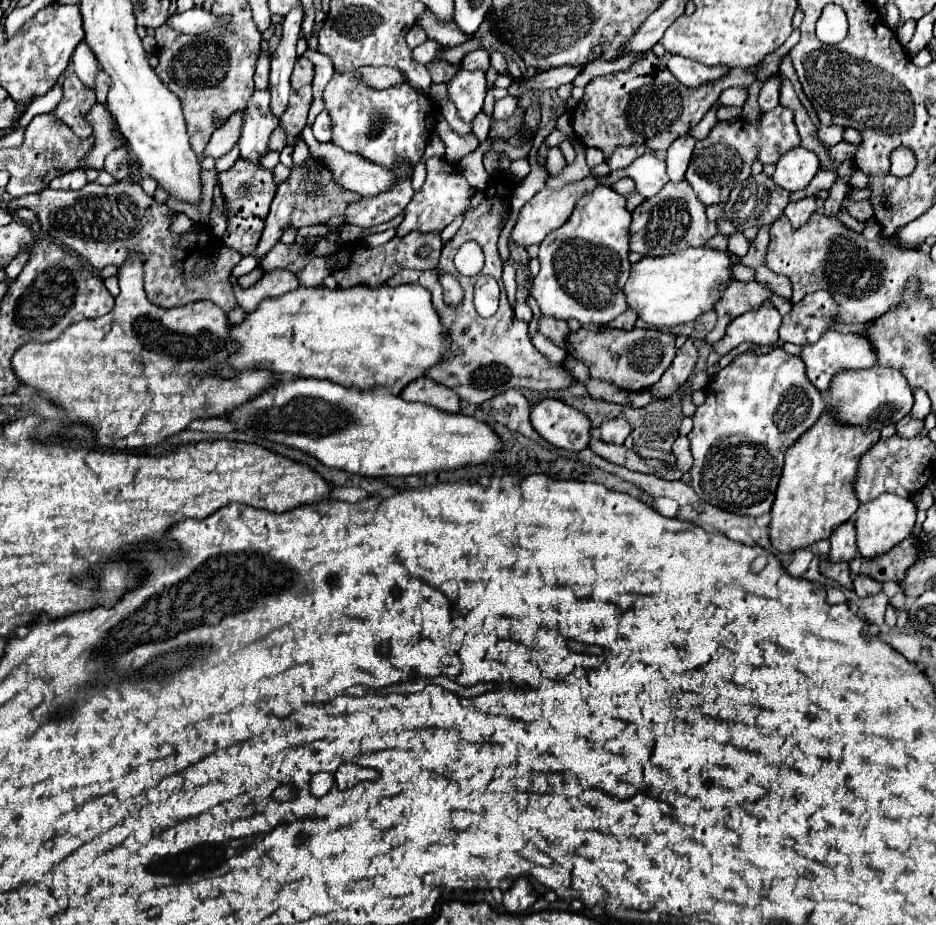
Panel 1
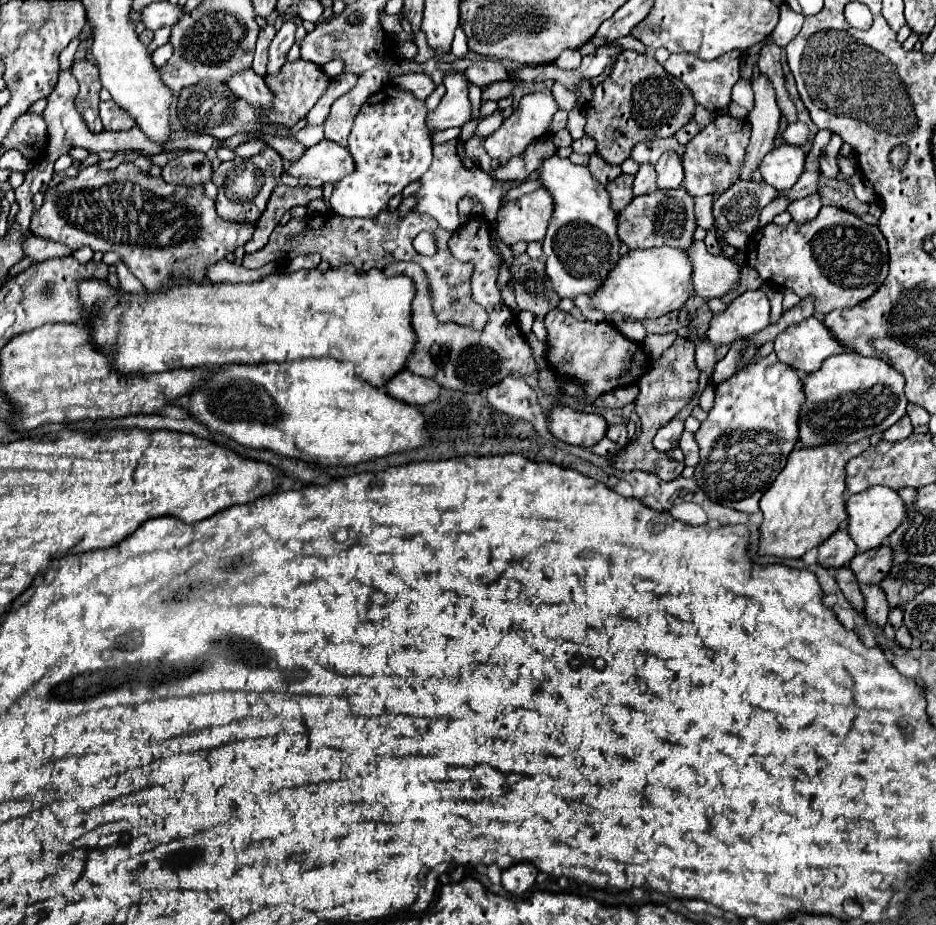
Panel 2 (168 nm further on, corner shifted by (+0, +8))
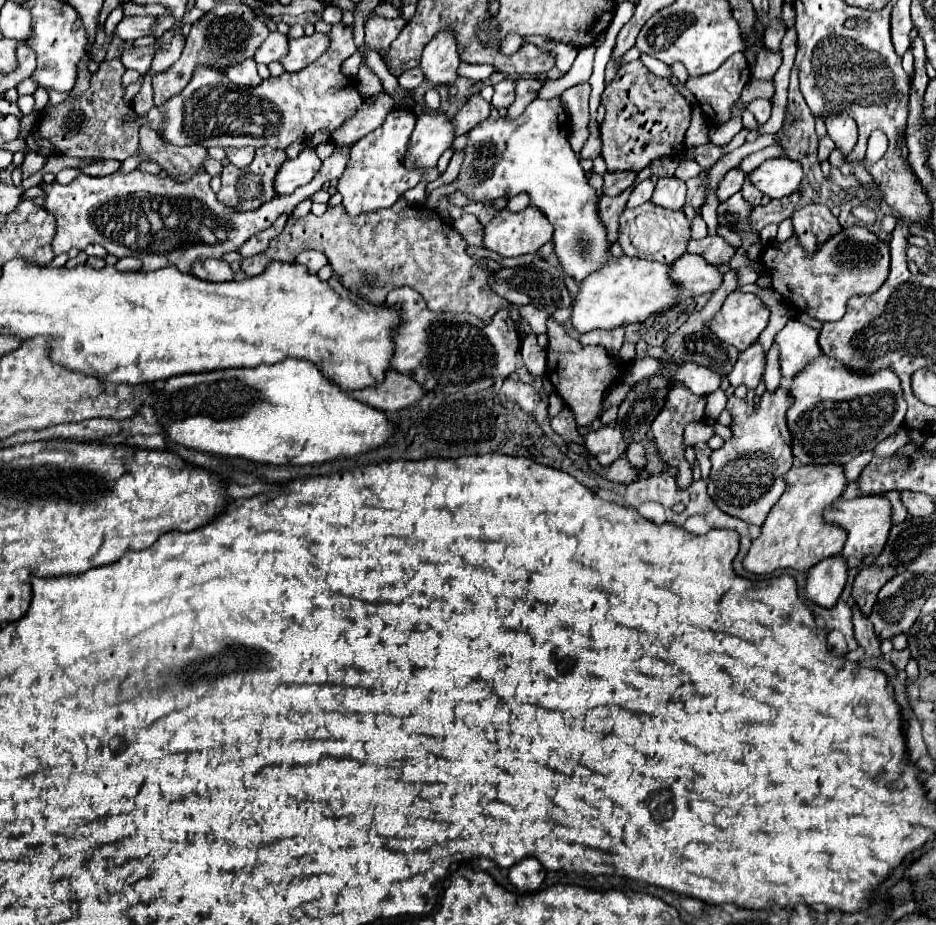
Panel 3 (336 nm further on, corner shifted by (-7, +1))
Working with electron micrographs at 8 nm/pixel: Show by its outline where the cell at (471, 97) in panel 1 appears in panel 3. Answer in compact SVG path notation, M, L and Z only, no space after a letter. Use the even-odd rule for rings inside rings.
M424 112L416 118L410 146L406 150L406 166L436 168L438 158L454 140L452 120L440 112Z

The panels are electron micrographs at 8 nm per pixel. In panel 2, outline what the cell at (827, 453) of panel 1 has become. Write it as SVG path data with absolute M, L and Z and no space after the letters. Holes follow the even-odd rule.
M869 439L859 443L831 443L823 447L793 449L785 469L779 473L769 491L761 497L763 523L761 555L799 559L809 549L821 545L847 519L845 513L845 463L869 447Z

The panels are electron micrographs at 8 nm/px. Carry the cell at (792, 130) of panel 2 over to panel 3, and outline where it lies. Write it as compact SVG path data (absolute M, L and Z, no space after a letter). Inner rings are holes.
M778 146L762 148L762 150L758 150L758 152L750 154L750 156L746 156L746 158L738 164L738 170L742 170L744 174L750 174L758 164L762 164L762 162L766 162L766 160L770 160L770 158L780 156L782 152L784 152L784 150L782 150L782 148L778 148Z

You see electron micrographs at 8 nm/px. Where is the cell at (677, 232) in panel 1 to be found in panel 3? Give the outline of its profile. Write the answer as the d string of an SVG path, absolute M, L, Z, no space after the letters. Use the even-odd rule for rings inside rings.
M646 202L634 210L624 210L620 216L618 228L618 244L622 246L626 256L646 258L662 264L672 264L686 252L686 242L690 240L690 220L682 210L666 210L658 208L652 202Z

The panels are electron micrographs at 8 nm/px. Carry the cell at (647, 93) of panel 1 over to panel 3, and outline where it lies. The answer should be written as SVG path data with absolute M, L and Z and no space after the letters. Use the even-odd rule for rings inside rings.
M642 60L620 66L616 78L602 92L606 118L600 124L602 158L610 172L644 170L656 158L676 158L684 154L684 134L690 126L688 100L664 78L654 76Z

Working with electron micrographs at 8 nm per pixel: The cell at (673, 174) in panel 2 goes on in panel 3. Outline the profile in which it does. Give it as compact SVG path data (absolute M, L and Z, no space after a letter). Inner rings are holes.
M674 176L660 178L650 198L652 204L668 210L682 210L684 200L686 200L686 184Z

